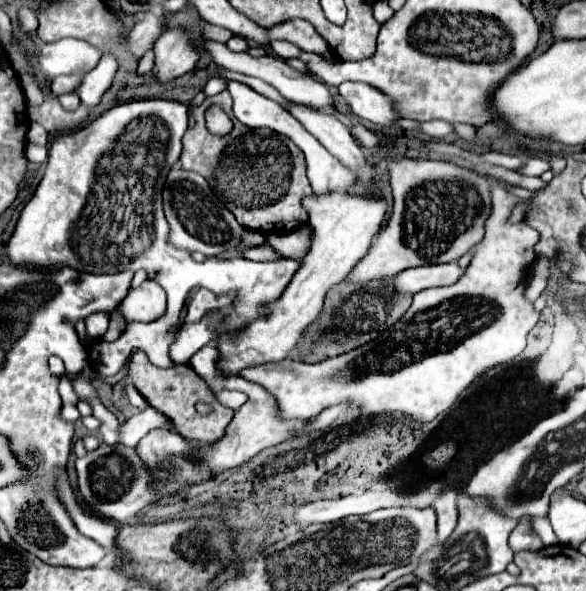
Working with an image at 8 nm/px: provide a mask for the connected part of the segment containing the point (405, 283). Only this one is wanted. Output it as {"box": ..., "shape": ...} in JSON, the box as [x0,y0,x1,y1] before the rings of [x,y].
{"box":[394,262,464,294],"shape":[[[458,262],[408,268],[394,278],[394,290],[398,294],[406,294],[406,292],[416,294],[426,288],[450,286],[450,284],[458,282],[462,274],[464,274],[464,270],[458,266]]]}

